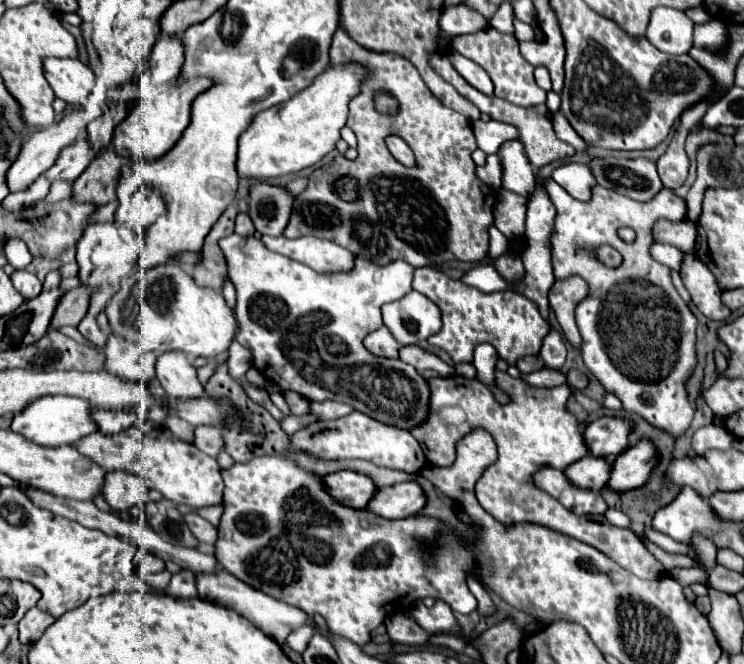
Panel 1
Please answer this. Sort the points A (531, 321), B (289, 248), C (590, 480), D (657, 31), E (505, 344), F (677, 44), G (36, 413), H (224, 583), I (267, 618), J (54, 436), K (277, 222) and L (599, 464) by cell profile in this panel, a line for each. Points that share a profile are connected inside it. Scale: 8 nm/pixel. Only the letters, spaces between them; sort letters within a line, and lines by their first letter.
A E
B
C L
D F
G J
H I
K

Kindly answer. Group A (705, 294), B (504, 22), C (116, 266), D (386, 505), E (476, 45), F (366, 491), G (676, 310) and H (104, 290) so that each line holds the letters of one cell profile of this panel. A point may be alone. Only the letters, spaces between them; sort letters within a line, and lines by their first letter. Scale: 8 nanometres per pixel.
A
B
C H
D
E
F
G

